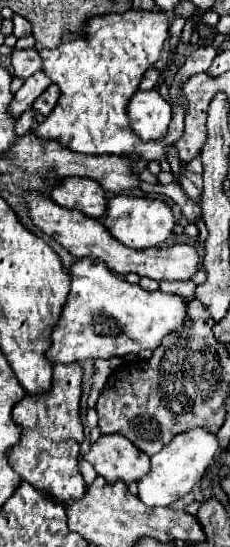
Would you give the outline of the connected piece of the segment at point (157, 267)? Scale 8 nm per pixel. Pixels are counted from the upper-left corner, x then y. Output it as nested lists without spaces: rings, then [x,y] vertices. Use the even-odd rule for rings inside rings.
[[[27,191],[25,195],[27,211],[31,221],[49,237],[53,237],[61,247],[65,247],[73,257],[91,257],[95,263],[105,263],[109,271],[115,271],[117,275],[127,275],[127,273],[137,273],[141,277],[149,277],[155,281],[187,281],[191,275],[197,271],[199,265],[199,255],[193,245],[173,245],[167,249],[129,249],[117,239],[113,239],[107,229],[103,227],[101,221],[91,219],[83,215],[77,209],[65,209],[53,203],[49,197],[37,193],[37,191]]]

